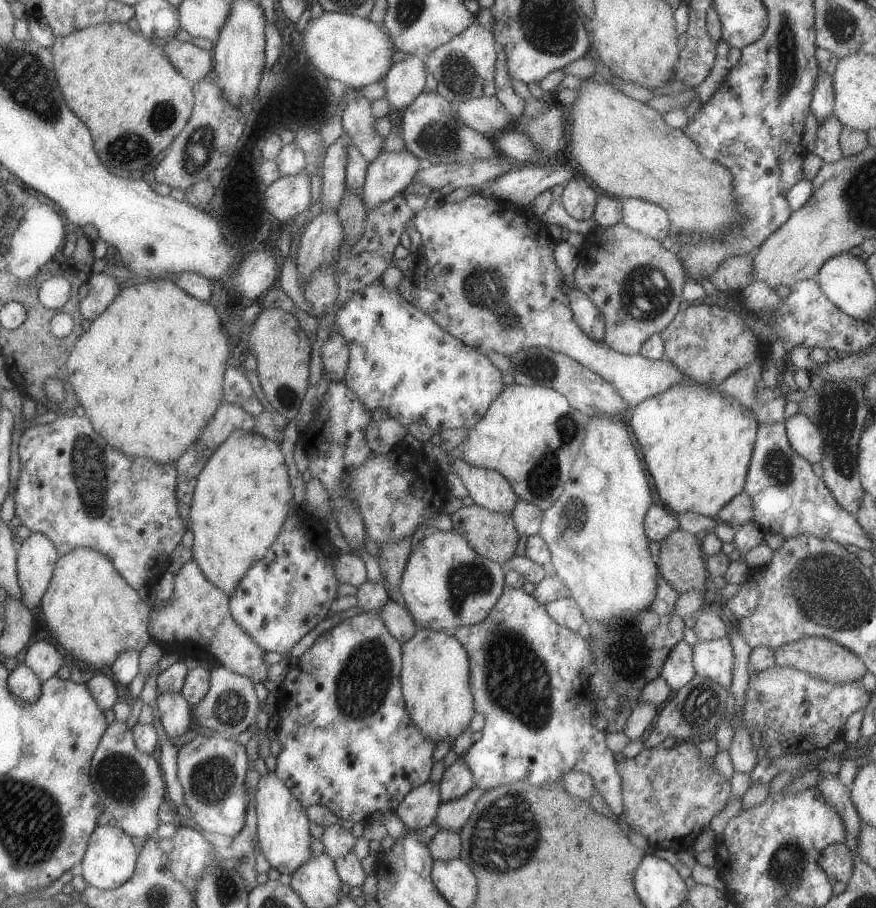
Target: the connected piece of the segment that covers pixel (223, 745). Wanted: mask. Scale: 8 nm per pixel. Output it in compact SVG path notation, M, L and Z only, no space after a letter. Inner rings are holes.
M218 733L212 736L198 734L194 740L179 748L177 776L182 784L184 802L198 830L225 836L229 841L243 830L250 804L246 785L248 770L248 752L244 745L236 742L235 737Z

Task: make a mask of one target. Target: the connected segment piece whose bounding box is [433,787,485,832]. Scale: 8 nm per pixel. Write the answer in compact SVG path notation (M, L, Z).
M473 787L466 796L440 804L433 824L436 824L440 830L461 832L474 812L476 802L484 796L484 793L484 790Z

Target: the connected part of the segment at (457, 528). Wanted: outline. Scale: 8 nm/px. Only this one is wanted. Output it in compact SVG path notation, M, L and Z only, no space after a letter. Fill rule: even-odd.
M479 505L460 508L451 515L453 530L468 540L473 550L479 552L483 558L502 565L515 556L515 550L519 542L519 533L511 513L496 513L485 510Z

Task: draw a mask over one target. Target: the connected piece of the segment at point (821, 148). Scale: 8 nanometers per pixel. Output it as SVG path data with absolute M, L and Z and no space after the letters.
M830 116L828 120L819 124L814 154L822 158L824 163L834 163L844 157L839 146L842 128L843 125L836 116Z

